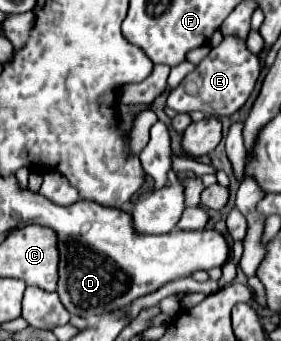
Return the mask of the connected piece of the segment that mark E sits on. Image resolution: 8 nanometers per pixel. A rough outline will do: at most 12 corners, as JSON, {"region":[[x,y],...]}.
{"region":[[246,42],[220,46],[170,90],[174,112],[232,116],[260,62]]}

